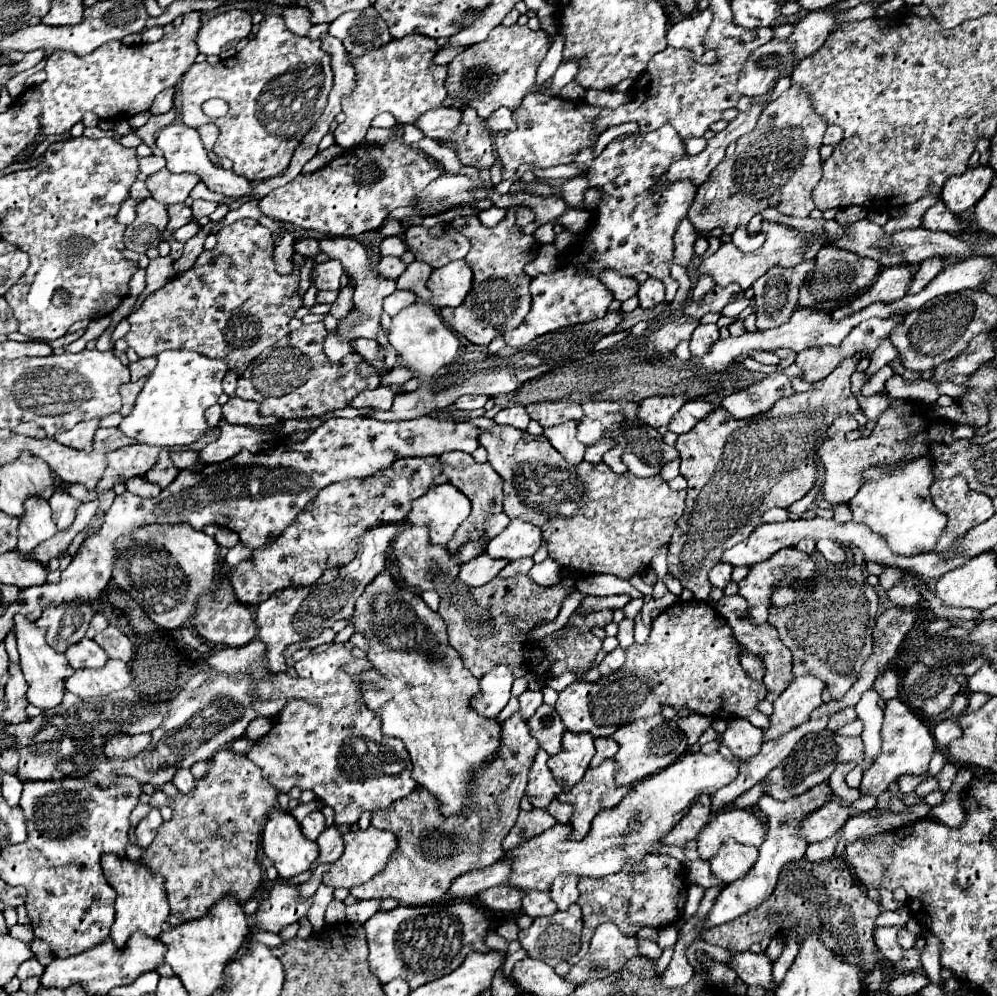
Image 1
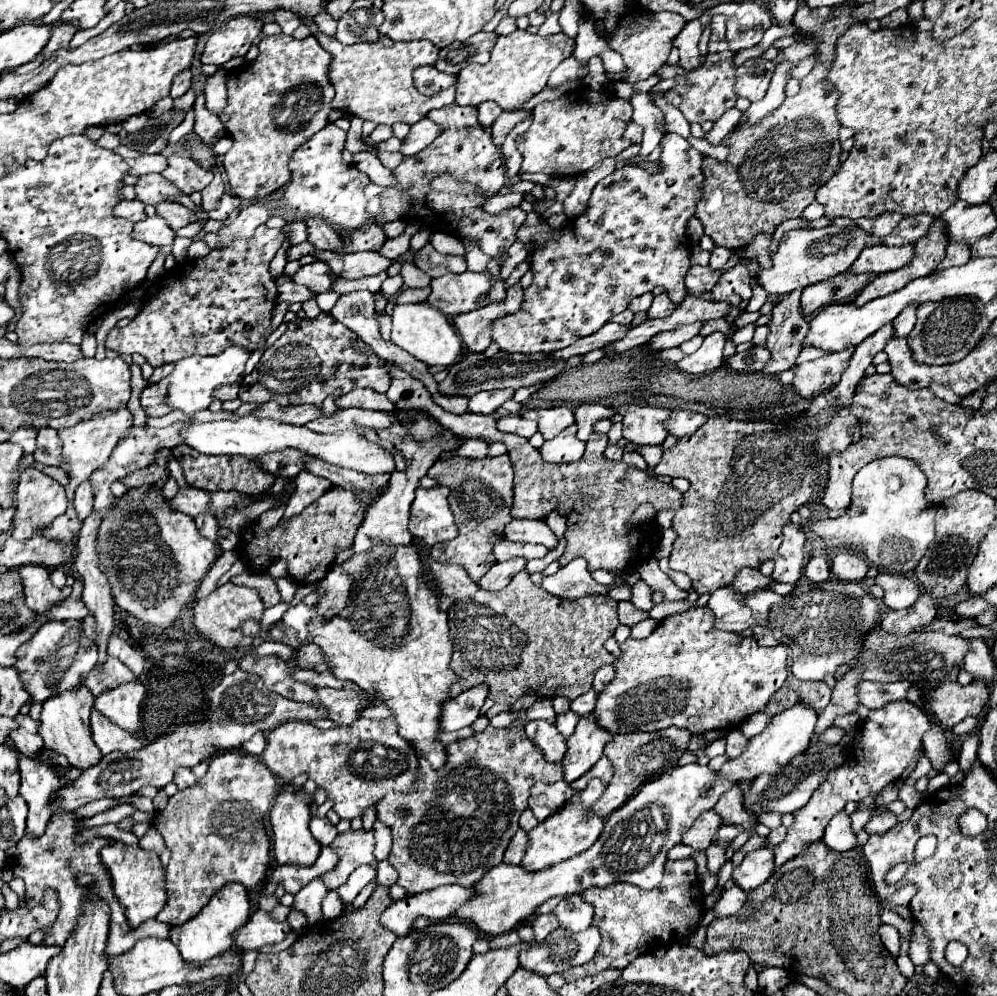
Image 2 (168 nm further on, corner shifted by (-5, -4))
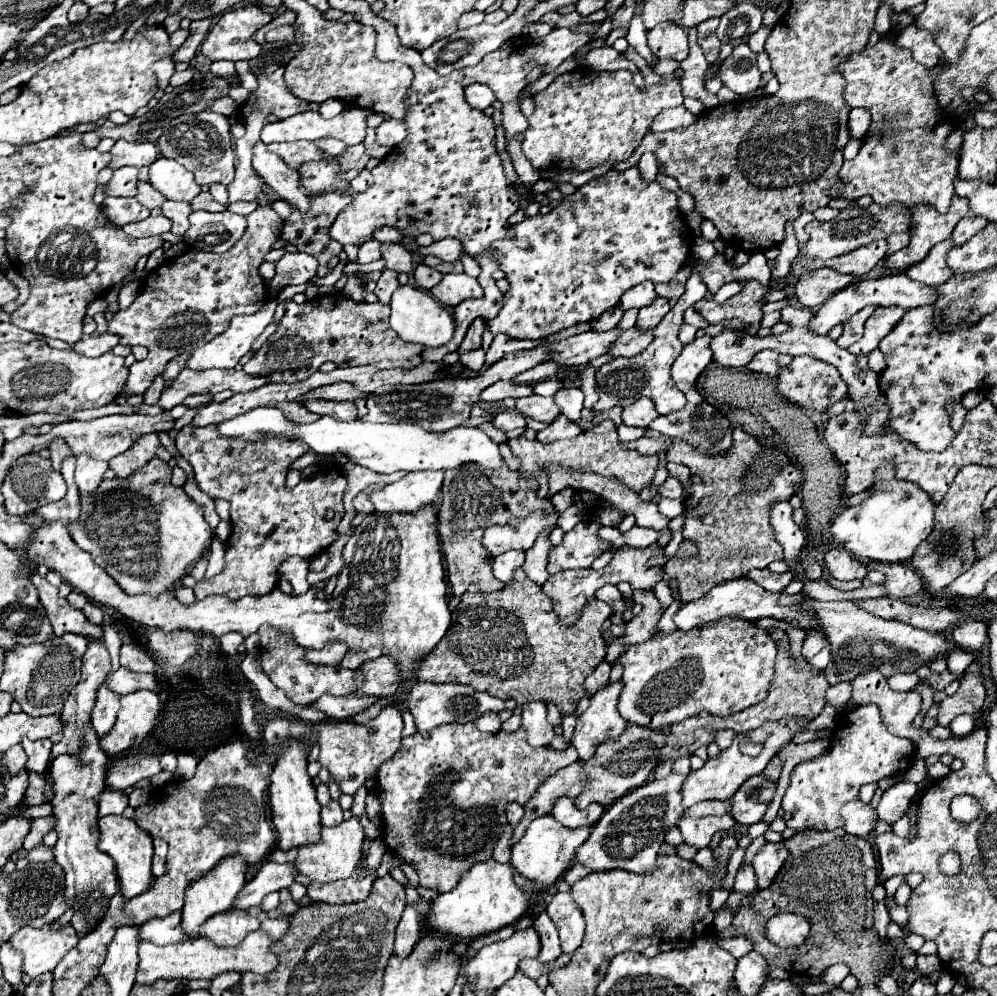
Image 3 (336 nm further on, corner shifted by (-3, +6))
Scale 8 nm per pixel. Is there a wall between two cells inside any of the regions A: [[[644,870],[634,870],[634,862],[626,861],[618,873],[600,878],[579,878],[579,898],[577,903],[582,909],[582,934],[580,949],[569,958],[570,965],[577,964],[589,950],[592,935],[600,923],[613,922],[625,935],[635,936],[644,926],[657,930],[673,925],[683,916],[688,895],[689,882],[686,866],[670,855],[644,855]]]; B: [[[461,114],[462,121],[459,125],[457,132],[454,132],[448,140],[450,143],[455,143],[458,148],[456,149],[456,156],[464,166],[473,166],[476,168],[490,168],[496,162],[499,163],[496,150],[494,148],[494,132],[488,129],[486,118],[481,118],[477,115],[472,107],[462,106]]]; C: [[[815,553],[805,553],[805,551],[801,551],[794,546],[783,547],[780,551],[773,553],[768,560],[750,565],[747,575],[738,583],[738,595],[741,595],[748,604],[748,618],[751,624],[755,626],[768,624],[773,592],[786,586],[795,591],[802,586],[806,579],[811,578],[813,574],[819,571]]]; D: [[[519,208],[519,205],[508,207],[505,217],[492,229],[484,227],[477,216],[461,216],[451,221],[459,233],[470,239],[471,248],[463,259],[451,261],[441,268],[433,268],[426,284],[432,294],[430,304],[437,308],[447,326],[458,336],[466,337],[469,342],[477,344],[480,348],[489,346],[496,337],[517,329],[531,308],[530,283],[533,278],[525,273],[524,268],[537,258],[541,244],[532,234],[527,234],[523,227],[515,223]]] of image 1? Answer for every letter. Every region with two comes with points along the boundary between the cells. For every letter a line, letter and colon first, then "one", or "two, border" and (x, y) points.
A: one
B: one
C: one
D: two, border (464, 257), (464, 260), (471, 269), (471, 286), (459, 305), (444, 306), (438, 310)

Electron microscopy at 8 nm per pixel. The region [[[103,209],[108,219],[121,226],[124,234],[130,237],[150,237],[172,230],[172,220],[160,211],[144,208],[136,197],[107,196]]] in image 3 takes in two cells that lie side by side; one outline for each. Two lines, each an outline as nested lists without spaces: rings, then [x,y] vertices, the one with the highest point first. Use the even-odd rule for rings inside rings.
[[[107,196],[103,203],[104,212],[112,223],[123,226],[149,217],[151,210],[144,208],[136,197]]]
[[[152,211],[149,217],[135,223],[127,223],[121,226],[125,235],[134,238],[150,237],[151,235],[160,235],[161,233],[172,230],[172,220],[162,215],[160,211]]]

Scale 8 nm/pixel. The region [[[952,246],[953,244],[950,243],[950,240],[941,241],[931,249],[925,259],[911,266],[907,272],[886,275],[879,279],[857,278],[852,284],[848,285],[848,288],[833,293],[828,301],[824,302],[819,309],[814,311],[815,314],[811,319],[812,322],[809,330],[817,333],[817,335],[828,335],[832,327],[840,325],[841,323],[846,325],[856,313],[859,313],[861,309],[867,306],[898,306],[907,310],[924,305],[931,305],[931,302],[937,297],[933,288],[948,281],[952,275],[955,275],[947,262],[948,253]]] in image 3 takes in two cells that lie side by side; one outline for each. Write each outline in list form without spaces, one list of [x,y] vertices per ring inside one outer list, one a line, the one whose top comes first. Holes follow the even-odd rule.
[[[950,240],[941,241],[931,249],[925,259],[911,266],[907,270],[906,276],[916,280],[917,284],[932,288],[948,281],[952,275],[955,275],[947,262],[952,246]]]
[[[906,272],[886,275],[879,279],[857,278],[852,284],[848,285],[848,288],[833,293],[828,301],[824,302],[819,309],[814,311],[815,314],[811,319],[812,322],[809,330],[817,333],[817,335],[828,335],[832,327],[840,325],[841,323],[846,325],[846,323],[849,322],[856,313],[859,313],[861,309],[864,309],[864,307],[898,306],[907,310],[924,305],[931,305],[931,302],[933,302],[936,297],[936,292],[932,287],[917,284],[916,280],[906,276]]]

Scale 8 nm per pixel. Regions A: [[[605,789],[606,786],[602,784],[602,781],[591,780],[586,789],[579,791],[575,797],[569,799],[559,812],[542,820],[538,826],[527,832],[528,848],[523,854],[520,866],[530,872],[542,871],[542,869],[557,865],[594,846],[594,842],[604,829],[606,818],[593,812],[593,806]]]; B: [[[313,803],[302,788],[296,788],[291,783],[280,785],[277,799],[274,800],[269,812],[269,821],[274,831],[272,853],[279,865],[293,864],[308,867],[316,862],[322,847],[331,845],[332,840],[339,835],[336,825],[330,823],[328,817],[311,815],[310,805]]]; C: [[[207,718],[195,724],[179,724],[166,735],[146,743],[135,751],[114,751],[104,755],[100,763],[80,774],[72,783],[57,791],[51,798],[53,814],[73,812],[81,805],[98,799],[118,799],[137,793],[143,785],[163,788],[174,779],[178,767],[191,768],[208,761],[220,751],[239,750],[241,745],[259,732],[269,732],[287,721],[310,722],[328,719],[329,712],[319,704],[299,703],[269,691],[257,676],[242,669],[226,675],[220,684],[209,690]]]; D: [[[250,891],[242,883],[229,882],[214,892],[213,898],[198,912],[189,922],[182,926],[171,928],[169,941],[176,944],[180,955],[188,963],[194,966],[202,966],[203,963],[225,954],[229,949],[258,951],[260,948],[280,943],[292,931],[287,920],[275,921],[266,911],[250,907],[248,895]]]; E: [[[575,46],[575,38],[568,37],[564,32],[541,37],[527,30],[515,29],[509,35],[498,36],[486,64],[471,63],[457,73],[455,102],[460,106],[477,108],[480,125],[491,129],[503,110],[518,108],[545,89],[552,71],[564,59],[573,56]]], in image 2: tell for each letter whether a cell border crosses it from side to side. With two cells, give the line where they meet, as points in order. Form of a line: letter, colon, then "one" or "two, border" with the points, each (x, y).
A: one
B: two, border (312, 815), (308, 825), (309, 831), (322, 846)
C: one
D: two, border (252, 908), (245, 921), (232, 934), (234, 947)
E: two, border (477, 107), (482, 101), (490, 99), (502, 110)

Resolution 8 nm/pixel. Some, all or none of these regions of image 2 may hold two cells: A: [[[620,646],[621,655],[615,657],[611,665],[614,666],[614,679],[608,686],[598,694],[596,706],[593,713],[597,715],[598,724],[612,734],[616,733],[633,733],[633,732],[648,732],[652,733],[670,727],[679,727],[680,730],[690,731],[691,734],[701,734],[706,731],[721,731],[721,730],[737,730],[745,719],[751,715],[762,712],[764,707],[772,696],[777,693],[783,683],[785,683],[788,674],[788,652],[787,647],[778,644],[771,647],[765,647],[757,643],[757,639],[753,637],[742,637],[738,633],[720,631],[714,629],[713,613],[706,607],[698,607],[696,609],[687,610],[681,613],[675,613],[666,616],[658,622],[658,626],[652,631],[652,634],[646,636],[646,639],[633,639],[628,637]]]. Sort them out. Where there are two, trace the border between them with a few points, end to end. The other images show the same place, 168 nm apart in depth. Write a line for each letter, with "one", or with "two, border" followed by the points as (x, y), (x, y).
A: one

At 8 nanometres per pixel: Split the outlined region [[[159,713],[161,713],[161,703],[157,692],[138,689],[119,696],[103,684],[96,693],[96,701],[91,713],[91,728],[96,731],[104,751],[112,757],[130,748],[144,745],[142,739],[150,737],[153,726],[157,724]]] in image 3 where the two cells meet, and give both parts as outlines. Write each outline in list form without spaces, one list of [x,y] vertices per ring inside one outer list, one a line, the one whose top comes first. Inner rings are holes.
[[[104,684],[100,686],[97,690],[95,705],[91,713],[91,728],[94,728],[97,737],[104,737],[112,732],[116,724],[119,707],[119,695],[113,693]]]
[[[138,689],[119,696],[120,707],[112,732],[100,737],[100,745],[108,756],[144,745],[142,739],[150,737],[161,713],[157,692]]]

